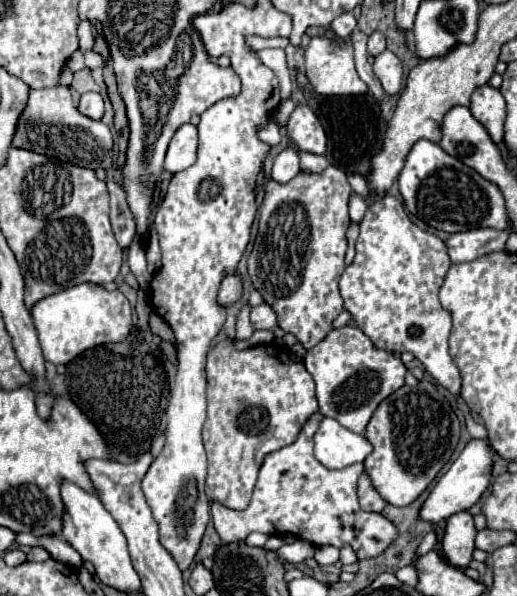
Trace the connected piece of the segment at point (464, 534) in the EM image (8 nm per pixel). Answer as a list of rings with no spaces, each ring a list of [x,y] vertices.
[[[468,511],[452,515],[446,521],[444,537],[440,539],[442,555],[446,557],[446,561],[454,567],[462,567],[462,569],[468,567],[468,563],[472,561],[474,537],[476,537],[476,529],[472,515]]]

